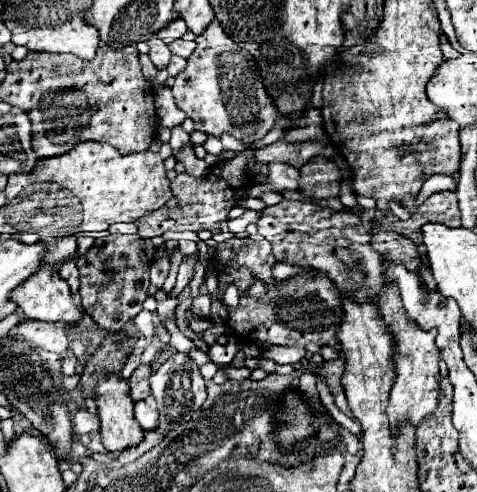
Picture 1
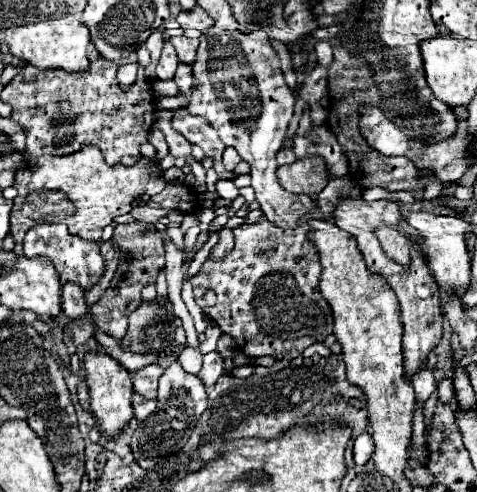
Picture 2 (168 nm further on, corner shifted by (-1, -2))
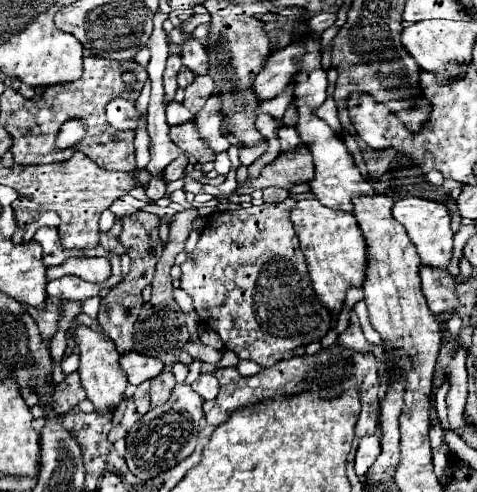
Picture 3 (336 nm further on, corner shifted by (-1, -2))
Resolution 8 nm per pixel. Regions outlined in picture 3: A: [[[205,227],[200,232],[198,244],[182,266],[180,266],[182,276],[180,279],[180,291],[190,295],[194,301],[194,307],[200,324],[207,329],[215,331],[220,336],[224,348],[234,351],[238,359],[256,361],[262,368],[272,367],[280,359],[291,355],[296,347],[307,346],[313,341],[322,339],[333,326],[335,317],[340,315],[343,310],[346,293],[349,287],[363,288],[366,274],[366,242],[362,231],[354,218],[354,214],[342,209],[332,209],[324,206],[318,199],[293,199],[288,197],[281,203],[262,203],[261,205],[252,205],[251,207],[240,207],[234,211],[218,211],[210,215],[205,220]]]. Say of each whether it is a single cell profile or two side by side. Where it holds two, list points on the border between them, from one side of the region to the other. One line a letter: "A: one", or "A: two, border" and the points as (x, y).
A: two, border (297, 201), (289, 212), (289, 220), (305, 258), (312, 290), (334, 318)

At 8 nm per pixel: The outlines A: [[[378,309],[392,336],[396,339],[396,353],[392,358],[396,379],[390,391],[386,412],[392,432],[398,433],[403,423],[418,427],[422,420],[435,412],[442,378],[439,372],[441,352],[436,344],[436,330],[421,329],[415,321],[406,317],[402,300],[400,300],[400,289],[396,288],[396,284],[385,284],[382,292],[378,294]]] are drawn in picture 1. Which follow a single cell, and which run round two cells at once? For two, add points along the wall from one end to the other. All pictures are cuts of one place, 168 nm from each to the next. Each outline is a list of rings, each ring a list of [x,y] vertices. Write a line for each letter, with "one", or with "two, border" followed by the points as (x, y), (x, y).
A: one

